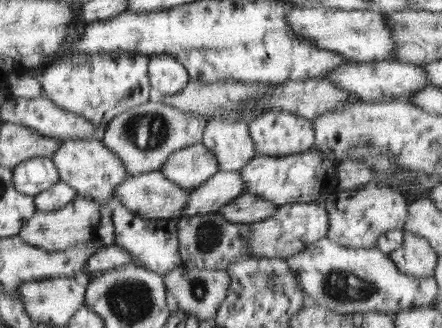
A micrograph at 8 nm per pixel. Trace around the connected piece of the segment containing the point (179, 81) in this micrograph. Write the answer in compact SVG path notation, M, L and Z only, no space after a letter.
M170 55L150 56L148 76L151 86L163 95L179 93L191 79L184 66Z

